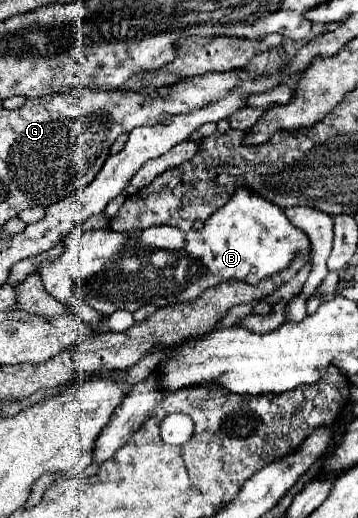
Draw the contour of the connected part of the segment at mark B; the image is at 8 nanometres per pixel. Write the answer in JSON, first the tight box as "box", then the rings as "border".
{"box":[39,189,311,317],"border":[[[239,189],[231,199],[211,215],[211,219],[205,221],[201,231],[181,231],[177,227],[151,227],[143,231],[127,233],[115,233],[111,229],[73,229],[71,235],[65,239],[65,251],[63,255],[47,263],[39,269],[39,275],[43,279],[45,289],[55,295],[61,303],[73,305],[73,295],[87,301],[95,311],[109,317],[117,309],[125,311],[137,311],[139,307],[151,303],[155,307],[171,305],[171,303],[185,303],[191,299],[199,299],[203,291],[217,287],[219,283],[227,279],[239,279],[247,285],[255,285],[269,275],[275,275],[283,269],[287,269],[297,255],[307,255],[311,251],[309,237],[299,231],[283,213],[281,207],[275,207],[275,203],[267,203],[261,195],[255,195],[251,189]]]}

